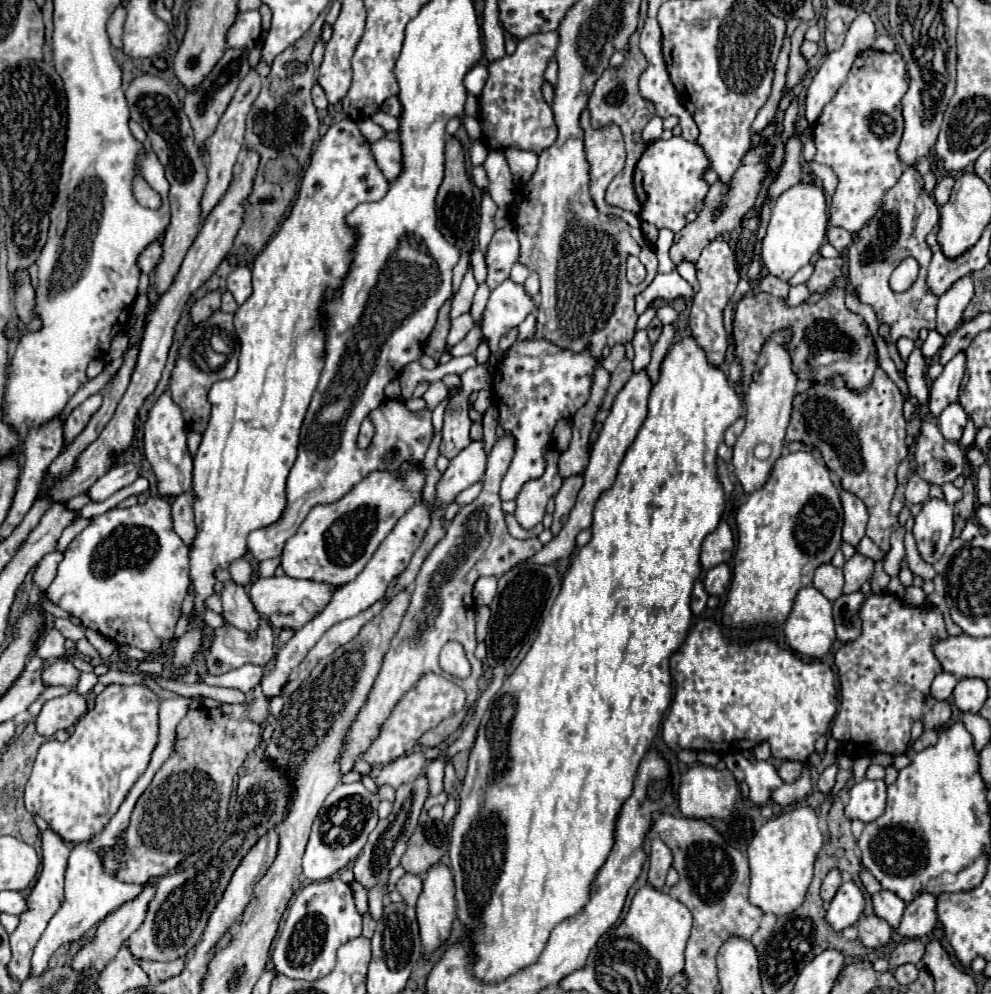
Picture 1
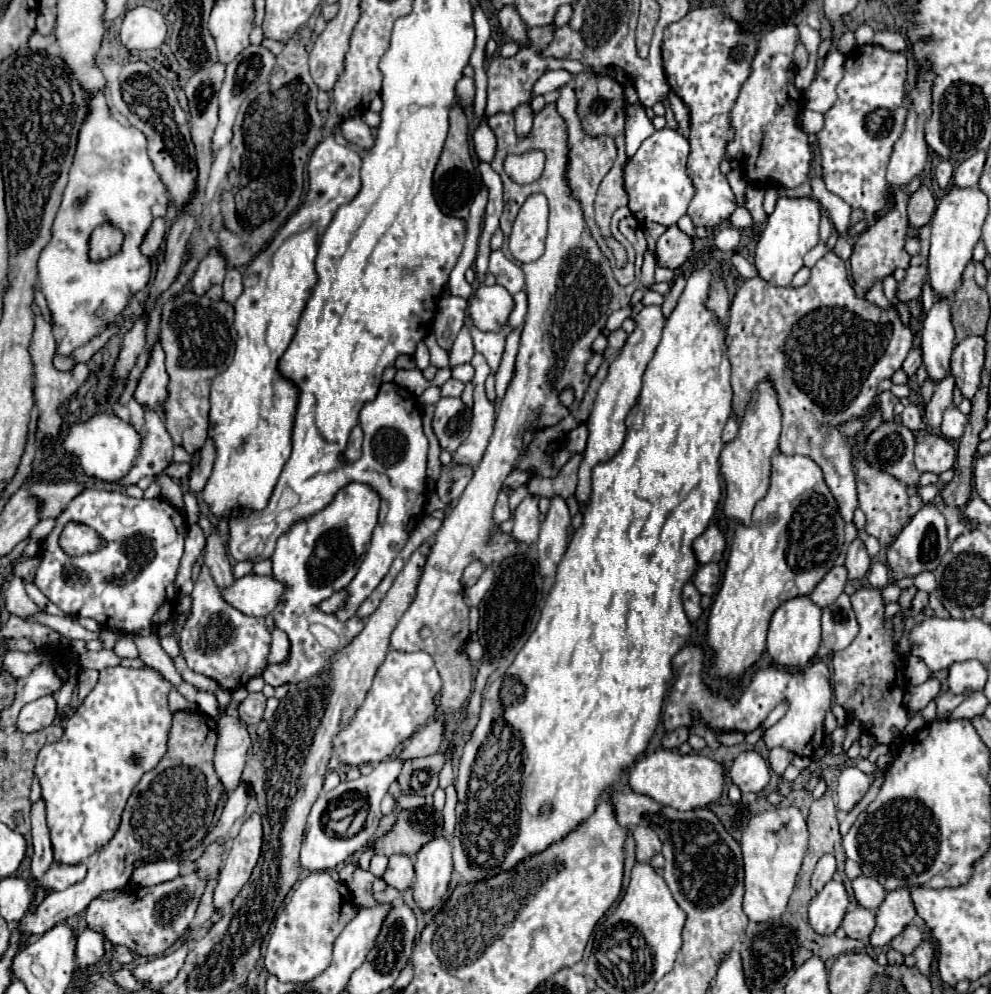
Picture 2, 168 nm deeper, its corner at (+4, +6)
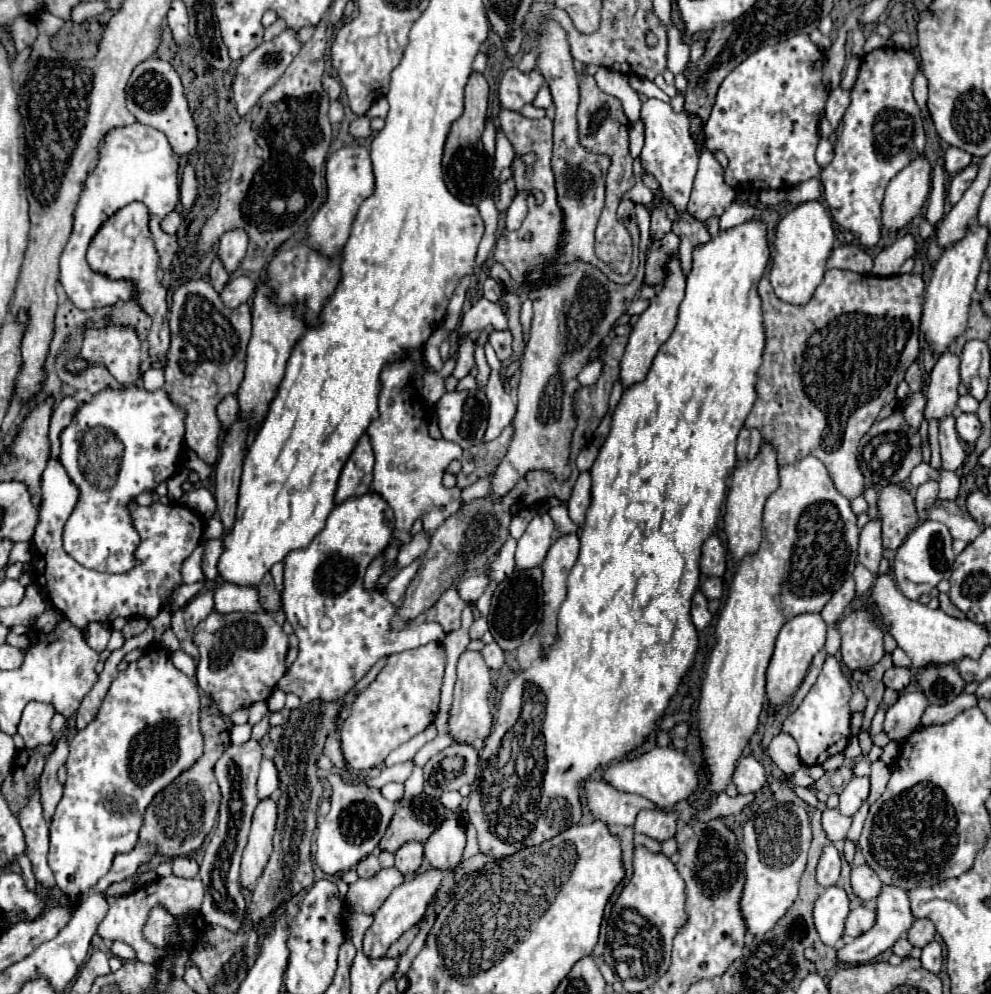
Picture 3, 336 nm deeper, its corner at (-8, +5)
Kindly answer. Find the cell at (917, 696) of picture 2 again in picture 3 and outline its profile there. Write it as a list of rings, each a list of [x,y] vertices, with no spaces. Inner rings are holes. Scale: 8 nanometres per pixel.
[[[911,690],[905,692],[893,708],[887,710],[885,716],[885,724],[883,730],[889,734],[891,740],[903,740],[907,738],[913,730],[919,728],[921,716],[927,710],[929,700],[925,698],[925,694],[921,694],[921,690]]]

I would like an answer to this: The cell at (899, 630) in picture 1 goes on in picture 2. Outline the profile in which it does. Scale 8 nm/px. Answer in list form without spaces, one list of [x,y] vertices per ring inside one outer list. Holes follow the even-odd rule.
[[[857,589],[851,595],[851,607],[855,611],[859,633],[853,643],[833,653],[833,683],[835,699],[845,707],[845,711],[859,719],[861,727],[871,733],[879,743],[889,745],[893,741],[893,731],[903,731],[909,715],[903,709],[903,665],[897,659],[895,645],[891,641],[891,621],[883,621],[883,599],[879,589]]]

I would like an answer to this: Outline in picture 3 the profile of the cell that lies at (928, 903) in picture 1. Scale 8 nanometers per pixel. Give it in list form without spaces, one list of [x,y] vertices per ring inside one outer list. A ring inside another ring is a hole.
[[[883,886],[881,894],[877,898],[877,922],[875,922],[875,926],[869,932],[855,938],[851,944],[843,946],[839,950],[839,960],[841,962],[857,962],[857,964],[871,962],[875,956],[879,956],[887,948],[891,948],[909,930],[909,926],[913,926],[913,922],[915,922],[915,918],[913,918],[911,908],[909,908],[907,892],[897,888],[897,886]]]

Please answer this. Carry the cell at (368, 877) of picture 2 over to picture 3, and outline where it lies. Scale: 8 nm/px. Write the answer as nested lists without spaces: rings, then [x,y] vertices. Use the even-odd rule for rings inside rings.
[[[375,852],[369,854],[365,860],[361,860],[359,866],[357,866],[357,874],[361,878],[371,878],[373,874],[377,874],[377,870],[381,870],[381,866],[379,866],[379,860],[377,860]]]

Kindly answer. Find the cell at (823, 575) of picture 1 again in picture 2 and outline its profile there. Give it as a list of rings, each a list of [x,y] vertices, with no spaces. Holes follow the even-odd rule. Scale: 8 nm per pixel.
[[[833,567],[825,579],[813,589],[813,593],[809,595],[809,599],[819,605],[821,609],[823,607],[829,607],[837,601],[837,597],[843,593],[845,589],[845,583],[847,583],[847,569],[845,567]]]

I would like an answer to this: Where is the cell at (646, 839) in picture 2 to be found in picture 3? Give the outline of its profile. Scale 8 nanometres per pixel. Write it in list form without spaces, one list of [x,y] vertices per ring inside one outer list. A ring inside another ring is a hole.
[[[643,810],[637,816],[635,832],[665,842],[675,836],[675,814],[663,814],[659,810]]]

